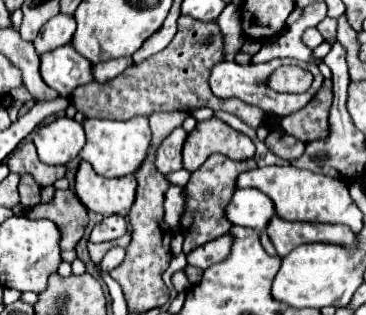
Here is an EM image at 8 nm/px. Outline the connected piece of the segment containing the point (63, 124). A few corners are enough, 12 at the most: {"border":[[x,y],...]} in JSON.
{"border":[[60,117],[38,127],[40,161],[66,165],[86,137],[80,123]]}

